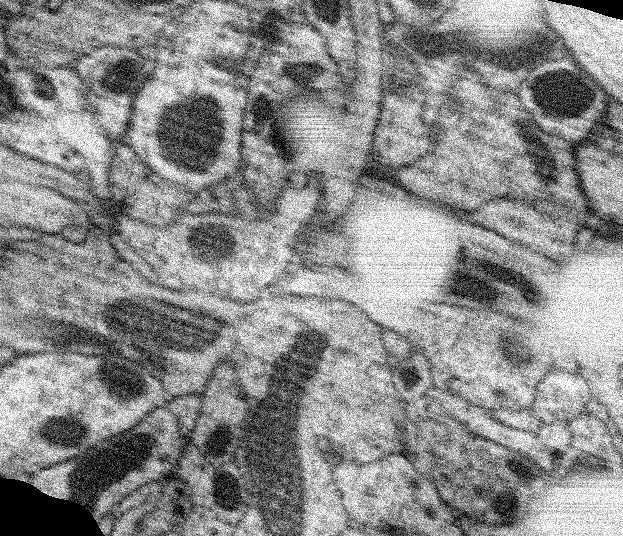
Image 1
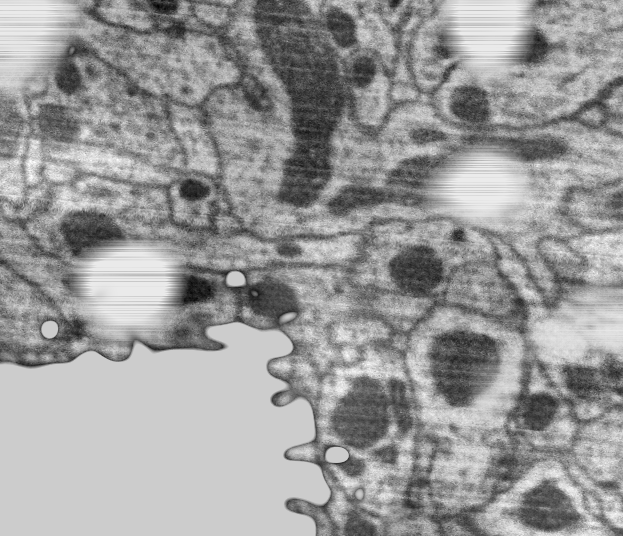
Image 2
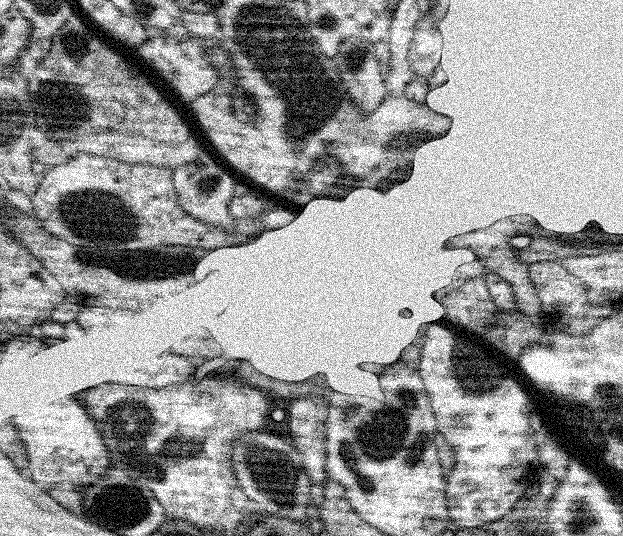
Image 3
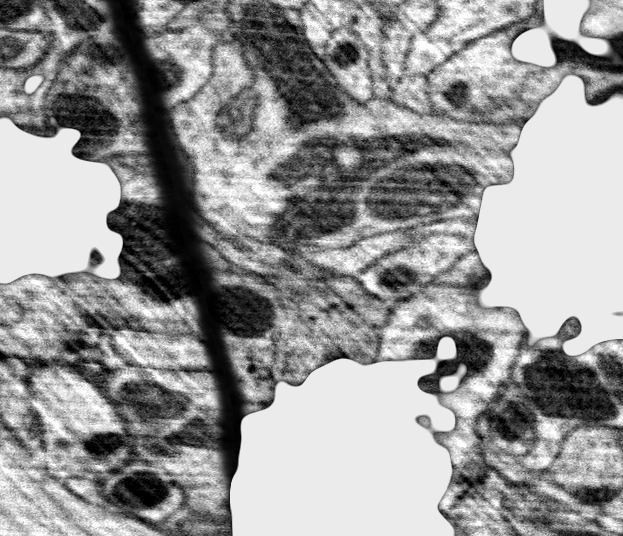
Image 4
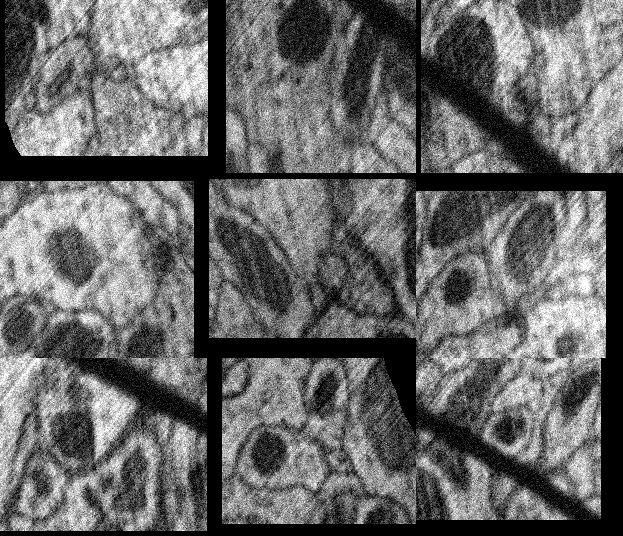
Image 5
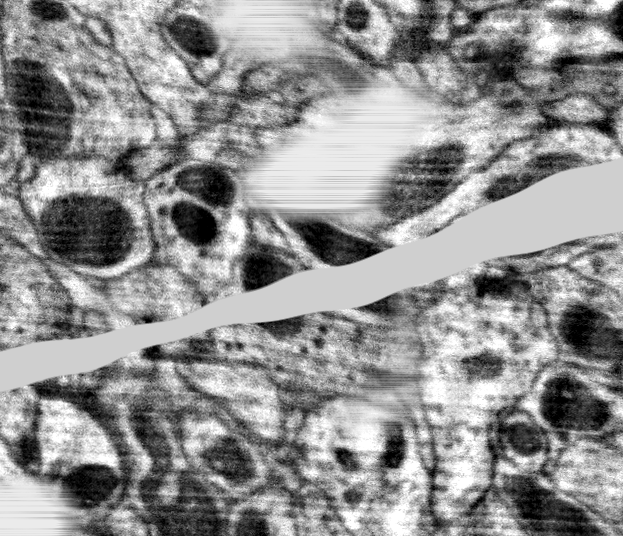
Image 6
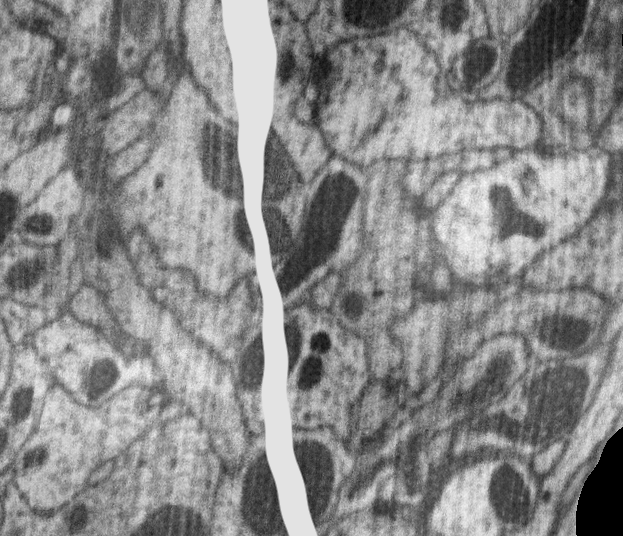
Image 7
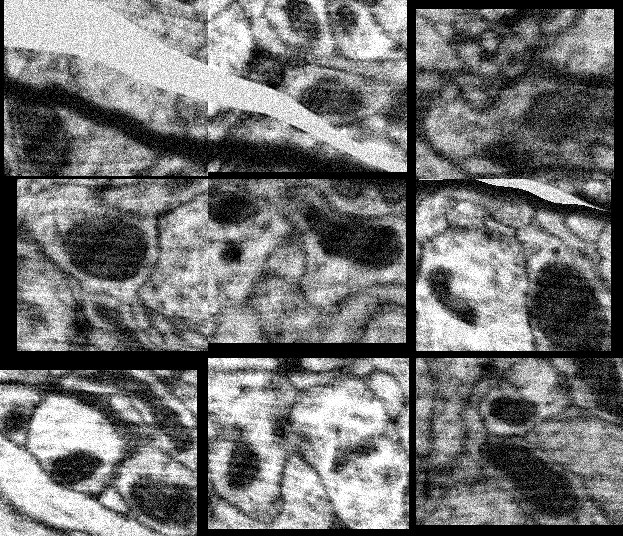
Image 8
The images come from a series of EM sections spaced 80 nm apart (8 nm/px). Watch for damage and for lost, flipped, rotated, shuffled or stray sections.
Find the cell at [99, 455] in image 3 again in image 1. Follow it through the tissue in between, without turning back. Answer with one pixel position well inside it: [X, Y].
[622, 186]

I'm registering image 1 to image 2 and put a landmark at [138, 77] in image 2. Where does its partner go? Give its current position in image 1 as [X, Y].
[435, 495]

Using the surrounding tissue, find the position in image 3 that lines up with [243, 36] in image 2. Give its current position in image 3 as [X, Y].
[221, 46]

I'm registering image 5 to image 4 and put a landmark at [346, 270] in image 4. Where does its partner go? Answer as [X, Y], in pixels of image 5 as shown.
[370, 121]

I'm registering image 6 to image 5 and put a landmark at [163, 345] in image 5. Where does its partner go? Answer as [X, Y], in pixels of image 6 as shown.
[594, 316]

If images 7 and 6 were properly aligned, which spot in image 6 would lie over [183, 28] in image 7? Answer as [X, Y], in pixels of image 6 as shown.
[545, 127]

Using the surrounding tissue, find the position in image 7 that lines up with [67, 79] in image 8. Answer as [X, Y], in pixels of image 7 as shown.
[56, 505]

